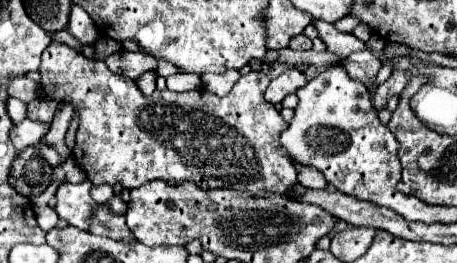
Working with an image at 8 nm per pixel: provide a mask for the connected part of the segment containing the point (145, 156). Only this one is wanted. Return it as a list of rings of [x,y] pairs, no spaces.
[[[52,41],[46,51],[42,53],[42,63],[38,67],[38,73],[42,77],[40,85],[52,85],[54,91],[52,91],[52,97],[50,99],[64,99],[64,103],[70,103],[74,107],[74,111],[78,111],[78,131],[76,131],[76,147],[74,147],[74,159],[76,163],[84,169],[86,177],[92,181],[92,185],[116,185],[120,183],[122,187],[128,187],[128,189],[134,189],[134,187],[140,187],[148,181],[156,181],[156,179],[162,179],[166,183],[184,183],[184,181],[192,181],[194,185],[198,185],[200,189],[234,189],[238,193],[256,193],[256,191],[272,191],[272,193],[280,193],[284,195],[292,183],[296,183],[296,169],[294,169],[294,163],[290,159],[290,155],[282,149],[280,145],[280,133],[284,129],[288,129],[288,123],[282,119],[282,115],[278,113],[278,109],[274,105],[270,105],[266,99],[264,99],[264,91],[266,87],[270,85],[270,79],[268,75],[264,75],[262,71],[250,71],[246,75],[240,77],[240,81],[232,87],[232,91],[224,97],[218,97],[206,89],[194,89],[194,91],[186,91],[186,93],[174,93],[174,91],[154,91],[152,97],[144,97],[142,91],[136,87],[136,83],[128,77],[122,77],[122,75],[116,75],[112,73],[104,61],[96,61],[96,59],[86,59],[82,53],[74,51],[72,47],[60,43],[60,41]]]

